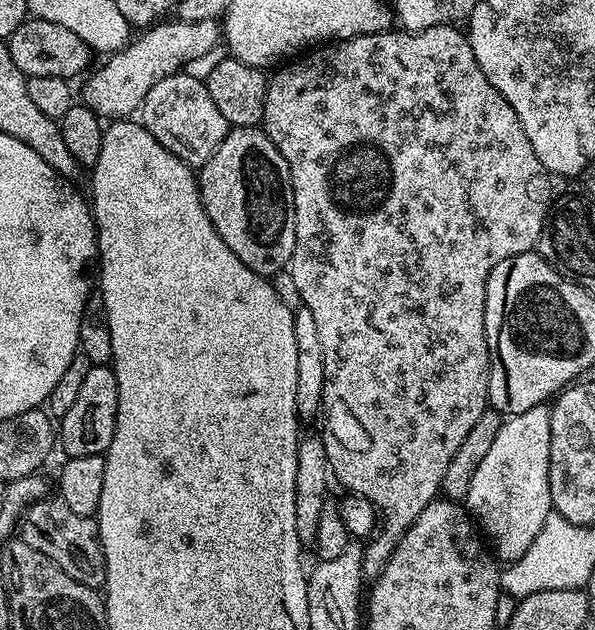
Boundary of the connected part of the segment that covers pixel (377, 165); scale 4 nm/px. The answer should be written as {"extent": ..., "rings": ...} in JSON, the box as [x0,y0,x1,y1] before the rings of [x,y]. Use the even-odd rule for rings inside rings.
{"extent":[262,22,554,578],"rings":[[[441,22],[421,32],[385,30],[369,36],[352,36],[348,40],[337,39],[335,42],[325,43],[323,46],[301,55],[295,61],[295,63],[297,62],[296,65],[288,62],[277,67],[268,76],[262,127],[265,134],[270,138],[270,142],[274,142],[274,146],[278,146],[282,158],[286,158],[286,166],[290,166],[290,182],[292,183],[292,197],[294,198],[296,241],[294,242],[294,254],[292,255],[290,269],[294,276],[295,285],[298,286],[300,303],[303,308],[310,310],[311,316],[314,317],[314,323],[316,329],[318,329],[318,338],[322,341],[322,354],[326,358],[324,403],[322,405],[322,421],[324,420],[322,439],[326,446],[328,467],[335,483],[337,480],[345,488],[343,490],[345,493],[369,500],[382,521],[374,538],[369,539],[365,543],[369,544],[363,545],[362,548],[364,574],[368,578],[375,578],[380,575],[380,571],[386,566],[386,562],[390,558],[390,554],[394,554],[396,543],[403,538],[408,527],[415,522],[418,514],[422,514],[422,510],[426,510],[428,504],[431,504],[441,495],[442,474],[446,474],[446,466],[450,466],[450,458],[454,458],[454,454],[458,454],[458,446],[462,446],[462,441],[466,439],[466,434],[470,434],[474,422],[478,422],[478,418],[482,418],[482,414],[489,407],[490,354],[486,342],[486,282],[490,278],[492,268],[498,266],[498,262],[506,262],[506,258],[514,258],[518,254],[535,249],[538,238],[542,234],[542,226],[546,222],[548,212],[552,209],[554,203],[554,195],[552,196],[553,177],[546,170],[546,166],[542,166],[542,162],[538,162],[538,154],[534,154],[534,146],[530,146],[530,138],[526,138],[526,130],[522,130],[522,122],[518,122],[518,114],[514,114],[512,104],[506,102],[506,98],[502,98],[502,94],[498,90],[494,90],[494,86],[490,86],[490,78],[486,78],[486,74],[482,74],[482,66],[478,66],[478,58],[474,58],[474,50],[470,46],[467,35],[461,29],[459,32],[456,28],[459,27],[448,22]]]}

